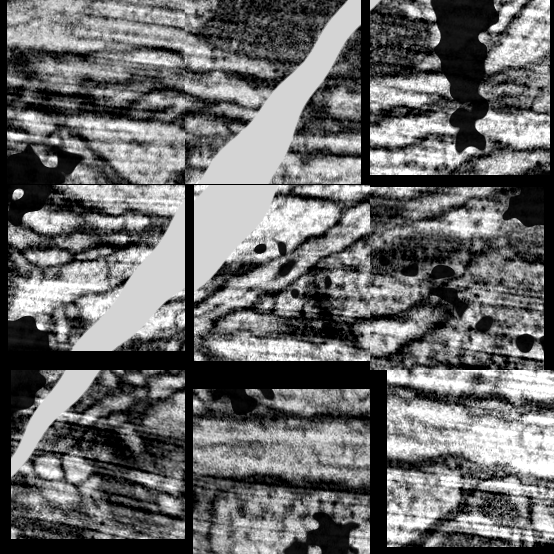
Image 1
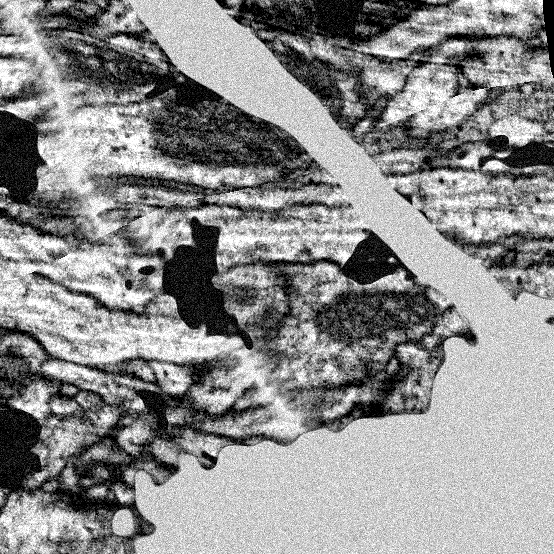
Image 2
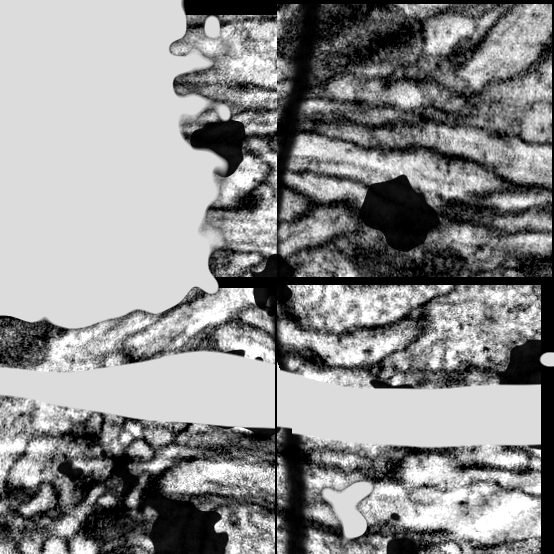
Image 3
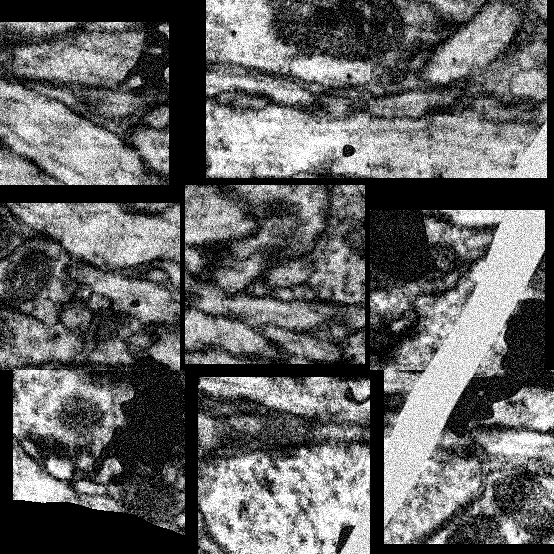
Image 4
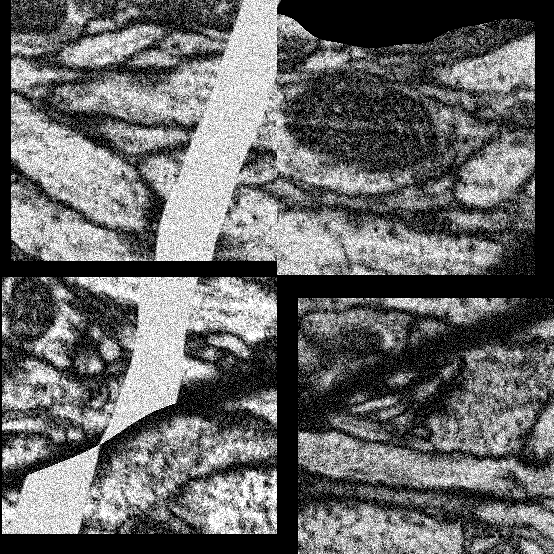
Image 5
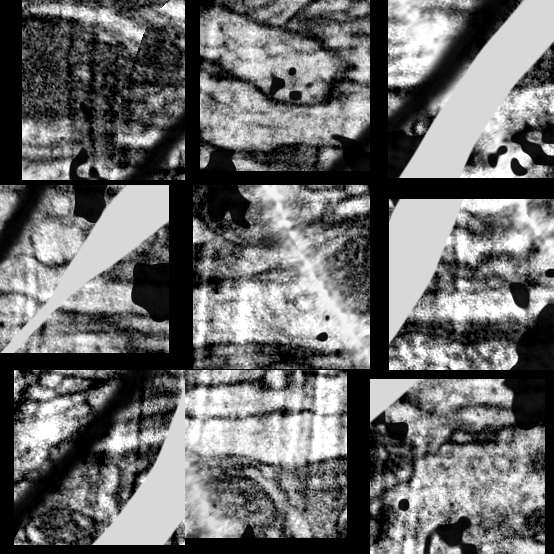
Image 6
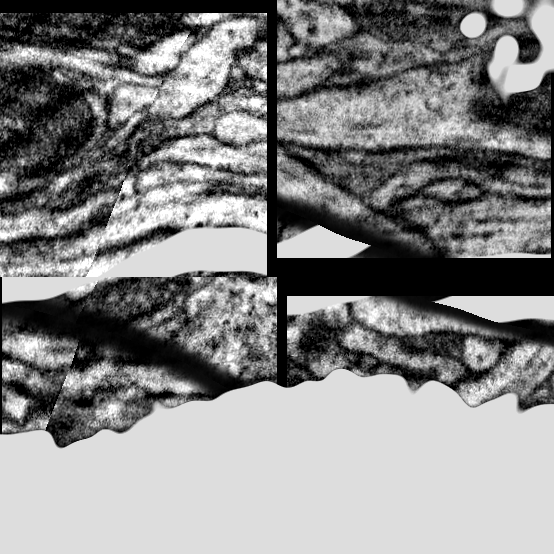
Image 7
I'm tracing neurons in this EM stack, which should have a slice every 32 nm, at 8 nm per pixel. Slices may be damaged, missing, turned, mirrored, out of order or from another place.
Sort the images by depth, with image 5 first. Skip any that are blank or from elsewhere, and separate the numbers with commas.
5, 4, 2, 7, 6, 3, 1

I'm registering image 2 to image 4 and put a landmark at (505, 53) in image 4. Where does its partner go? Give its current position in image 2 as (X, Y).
(479, 106)

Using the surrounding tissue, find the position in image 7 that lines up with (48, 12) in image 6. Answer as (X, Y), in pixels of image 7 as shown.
(15, 55)

